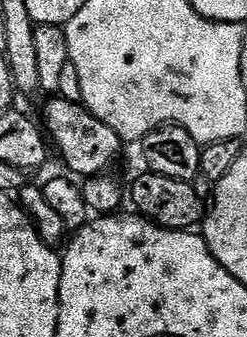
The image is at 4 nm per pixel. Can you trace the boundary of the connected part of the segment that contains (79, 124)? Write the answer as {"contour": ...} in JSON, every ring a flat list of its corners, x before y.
{"contour":[[52,96,51,101,43,109,41,125,49,138,50,144,59,148,59,153,63,156,63,161,72,169,70,172,76,178,86,179,106,174,107,169,115,161,115,156,119,153,121,142,113,127,97,115,88,111,87,106,77,101,66,101,64,97]]}

